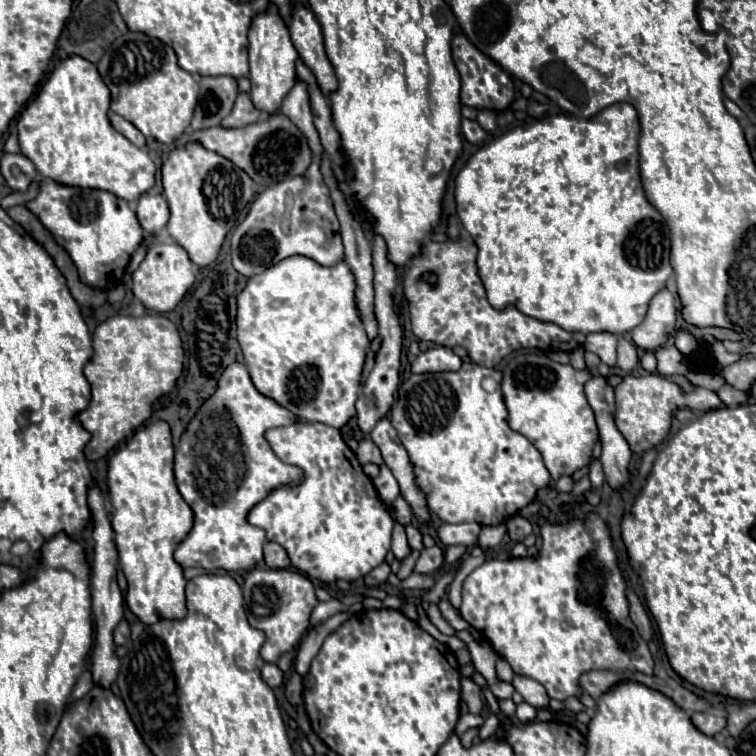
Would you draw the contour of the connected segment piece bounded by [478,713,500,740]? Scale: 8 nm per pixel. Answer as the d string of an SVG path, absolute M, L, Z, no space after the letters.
M490 713L490 715L486 718L484 724L479 728L479 737L481 740L485 740L494 734L496 729L499 726L498 716L494 713Z

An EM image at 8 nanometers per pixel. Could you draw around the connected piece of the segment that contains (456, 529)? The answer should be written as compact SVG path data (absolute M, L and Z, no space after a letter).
M441 524L441 528L437 530L437 536L445 546L451 546L451 544L473 546L477 542L479 530L481 530L479 524Z

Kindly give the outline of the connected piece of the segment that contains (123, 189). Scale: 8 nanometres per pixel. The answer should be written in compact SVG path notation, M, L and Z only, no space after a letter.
M77 54L67 56L55 66L55 70L39 90L35 100L21 112L17 122L19 146L21 146L21 154L27 156L43 176L65 186L107 190L131 202L137 200L155 184L155 162L151 160L147 150L137 148L111 126L107 116L109 102L111 102L111 92L101 80L95 64L91 64L89 60Z

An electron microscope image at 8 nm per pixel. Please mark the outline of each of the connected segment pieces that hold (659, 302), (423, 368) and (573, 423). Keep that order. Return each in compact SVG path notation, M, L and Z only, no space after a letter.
M663 288L649 302L645 320L631 330L635 346L653 350L663 342L667 342L667 338L675 332L675 318L677 318L677 298L667 288Z
M431 348L421 352L413 364L413 374L425 374L425 372L443 372L443 370L459 370L461 360L451 348Z
M515 354L503 368L509 428L523 434L541 452L553 480L587 466L597 442L595 416L583 394L583 384L589 378L587 370L553 362L545 354Z

